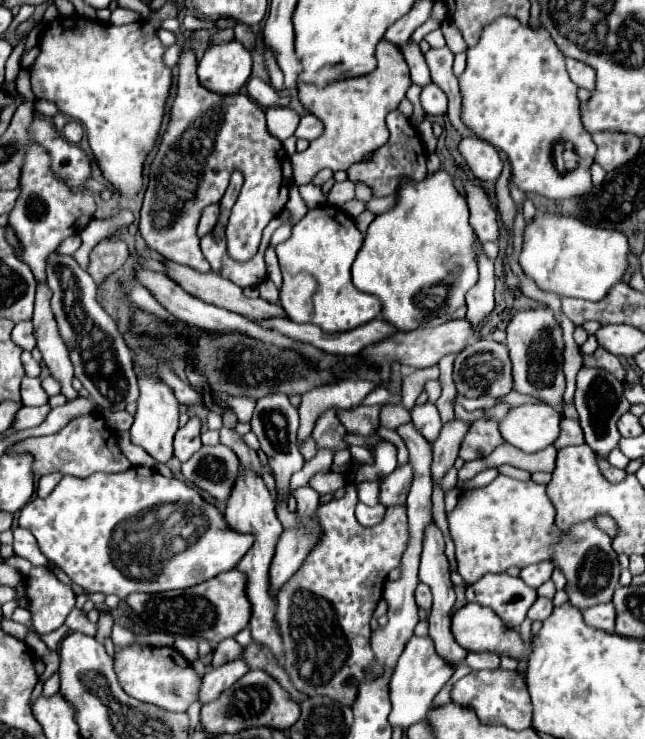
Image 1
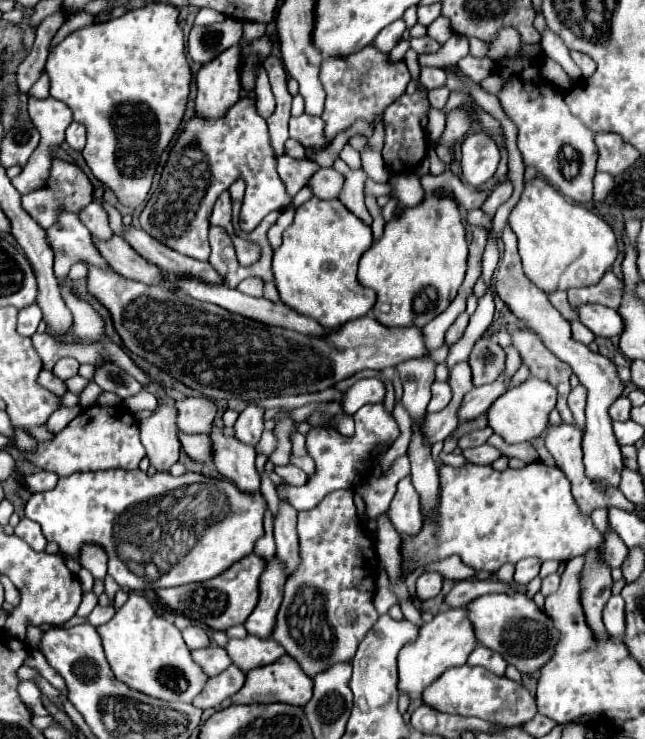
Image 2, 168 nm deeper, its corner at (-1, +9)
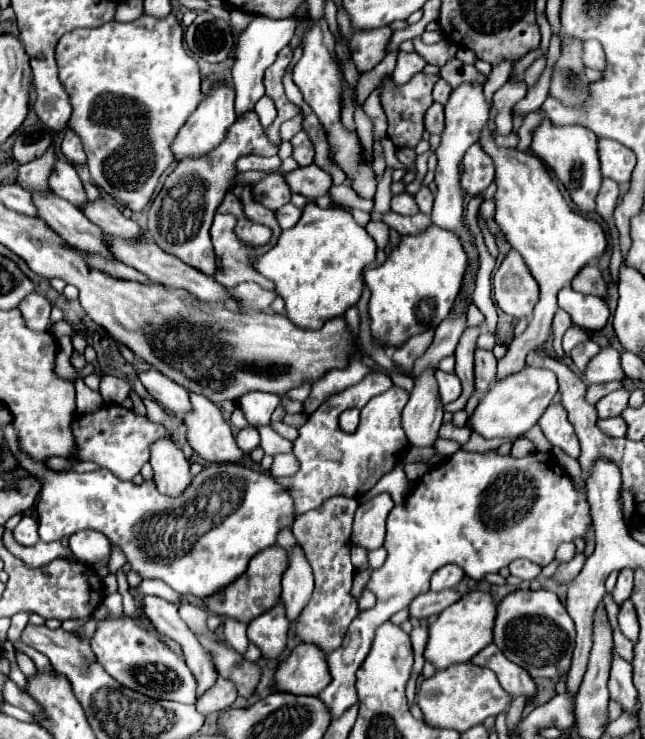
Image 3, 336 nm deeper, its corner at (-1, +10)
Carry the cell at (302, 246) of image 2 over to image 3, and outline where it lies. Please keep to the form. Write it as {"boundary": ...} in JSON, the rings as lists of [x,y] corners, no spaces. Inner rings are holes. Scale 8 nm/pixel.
{"boundary":[[[308,203],[304,207],[304,213],[300,221],[292,227],[282,231],[278,243],[260,257],[254,267],[268,279],[274,281],[276,291],[286,303],[286,315],[292,323],[296,323],[302,329],[320,329],[330,317],[344,315],[346,309],[354,307],[362,295],[364,283],[362,283],[362,269],[376,259],[376,243],[366,233],[364,227],[360,227],[354,217],[348,211],[340,209],[320,209],[316,203]]]}

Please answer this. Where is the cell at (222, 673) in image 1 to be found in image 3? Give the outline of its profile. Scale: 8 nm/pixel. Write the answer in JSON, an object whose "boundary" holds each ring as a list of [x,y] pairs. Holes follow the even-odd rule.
{"boundary":[[[220,677],[198,701],[196,701],[196,709],[204,715],[208,713],[220,713],[224,709],[228,709],[234,701],[236,701],[238,693],[234,689],[232,681],[226,681],[224,677]]]}

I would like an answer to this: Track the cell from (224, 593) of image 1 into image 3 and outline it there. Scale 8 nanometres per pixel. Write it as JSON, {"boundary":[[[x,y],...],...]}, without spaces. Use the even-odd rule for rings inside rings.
{"boundary":[[[272,545],[270,549],[264,549],[262,553],[256,553],[250,559],[246,573],[242,573],[242,577],[238,577],[238,581],[234,581],[234,585],[228,585],[226,589],[222,589],[222,593],[214,593],[214,597],[202,599],[202,603],[210,613],[216,613],[220,617],[232,617],[240,623],[250,623],[254,617],[262,615],[278,601],[280,579],[282,579],[282,573],[286,571],[286,567],[288,567],[286,549],[282,549],[280,545]]]}

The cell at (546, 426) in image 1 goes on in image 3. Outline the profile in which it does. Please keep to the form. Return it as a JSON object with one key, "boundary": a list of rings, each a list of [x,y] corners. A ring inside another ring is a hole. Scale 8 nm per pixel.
{"boundary":[[[524,367],[520,373],[514,373],[502,381],[496,381],[492,389],[480,399],[470,419],[472,429],[486,439],[520,437],[538,423],[538,419],[548,409],[556,391],[558,391],[558,383],[552,371],[542,367]]]}

